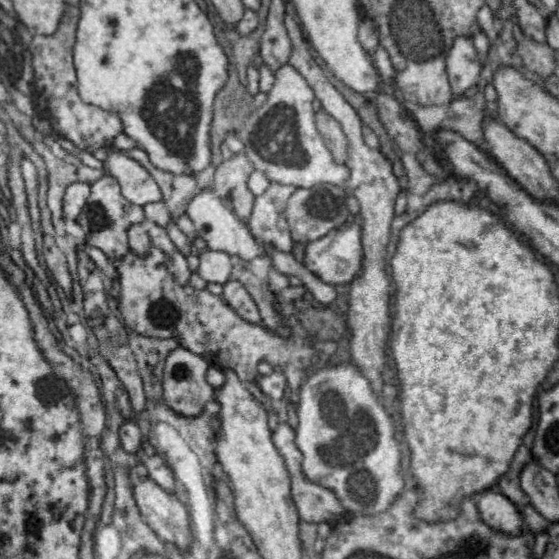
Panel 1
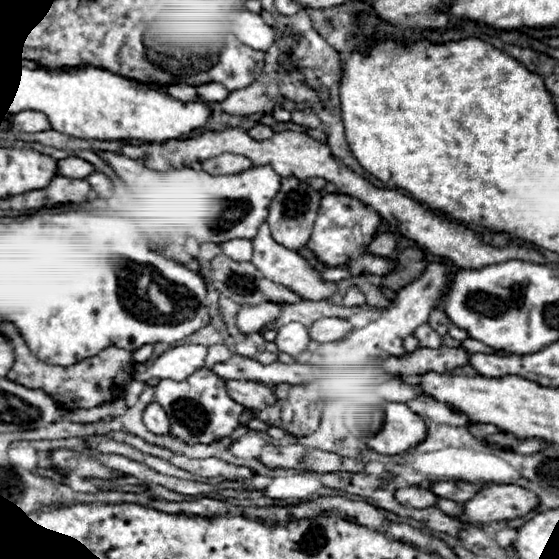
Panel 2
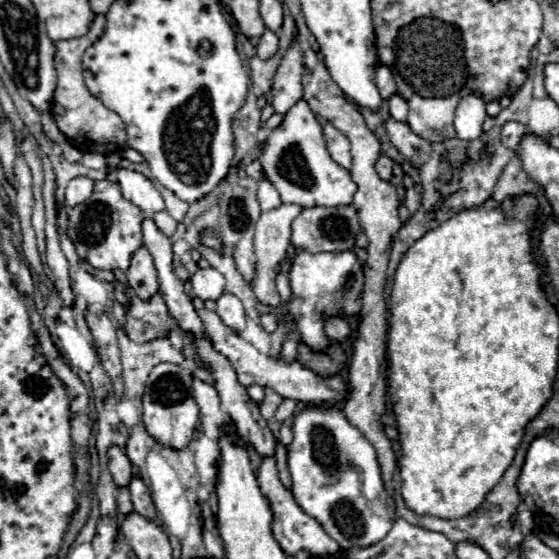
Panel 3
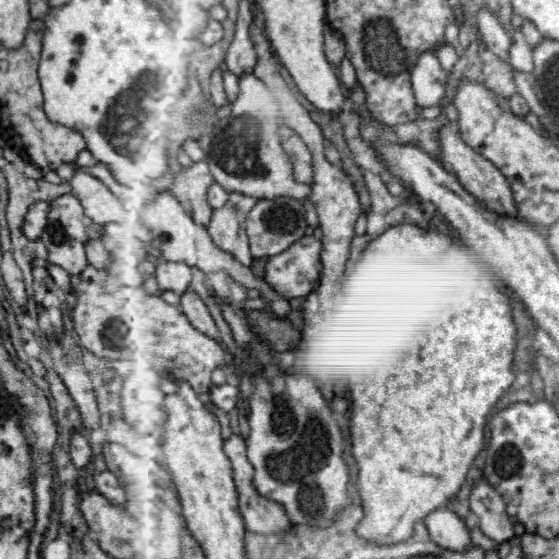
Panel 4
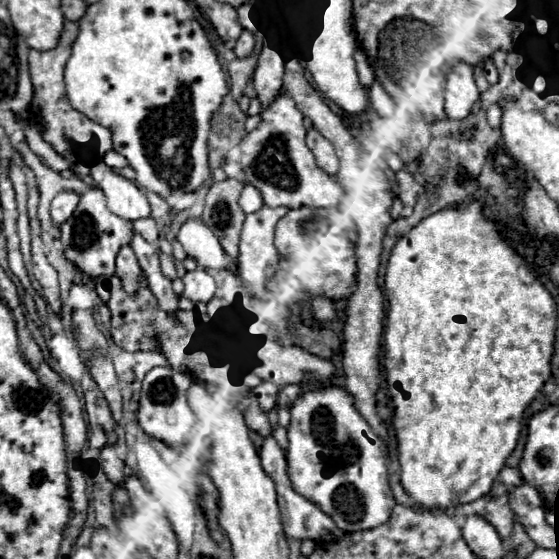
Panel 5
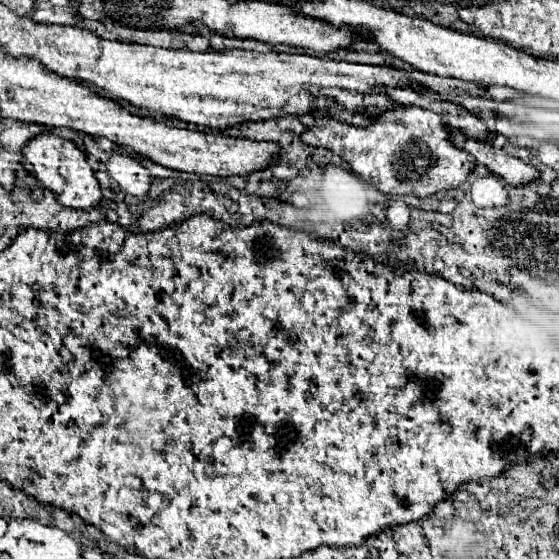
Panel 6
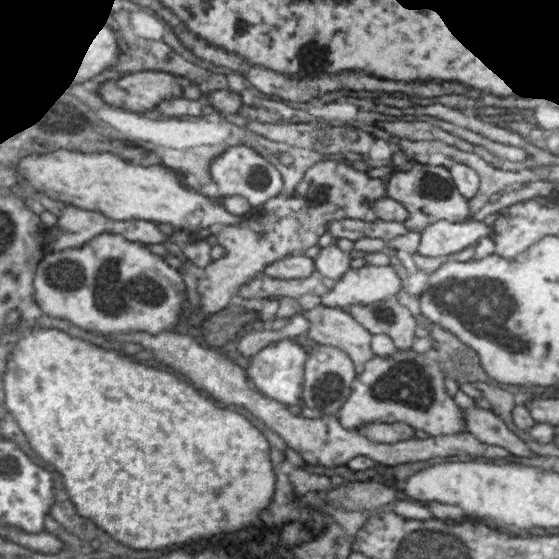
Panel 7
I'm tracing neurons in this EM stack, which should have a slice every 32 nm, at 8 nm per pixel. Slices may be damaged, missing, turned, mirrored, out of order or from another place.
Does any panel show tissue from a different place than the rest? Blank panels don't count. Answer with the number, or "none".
6

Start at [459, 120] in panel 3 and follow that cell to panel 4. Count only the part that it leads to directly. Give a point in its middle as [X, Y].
[429, 81]

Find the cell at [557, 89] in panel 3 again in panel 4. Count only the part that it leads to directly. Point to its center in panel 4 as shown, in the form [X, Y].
[496, 39]

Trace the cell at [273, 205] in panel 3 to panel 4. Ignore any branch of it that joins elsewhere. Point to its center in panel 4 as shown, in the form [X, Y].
[217, 195]

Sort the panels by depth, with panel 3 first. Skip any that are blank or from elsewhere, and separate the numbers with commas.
3, 2, 5, 7, 1, 4

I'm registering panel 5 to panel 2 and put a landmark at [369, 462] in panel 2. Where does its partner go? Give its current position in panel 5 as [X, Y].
[124, 412]

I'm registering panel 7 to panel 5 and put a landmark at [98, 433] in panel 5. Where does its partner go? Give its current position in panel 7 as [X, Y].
[251, 102]

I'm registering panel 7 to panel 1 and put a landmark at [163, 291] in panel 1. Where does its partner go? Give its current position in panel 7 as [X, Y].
[338, 206]

